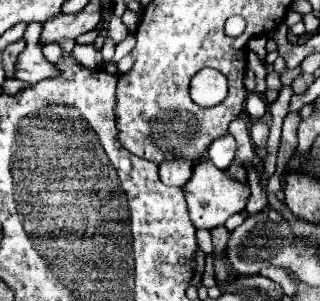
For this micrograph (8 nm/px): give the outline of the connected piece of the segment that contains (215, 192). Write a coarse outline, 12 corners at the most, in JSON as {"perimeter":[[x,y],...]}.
{"perimeter":[[209,159],[183,191],[197,229],[245,209],[251,189]]}

